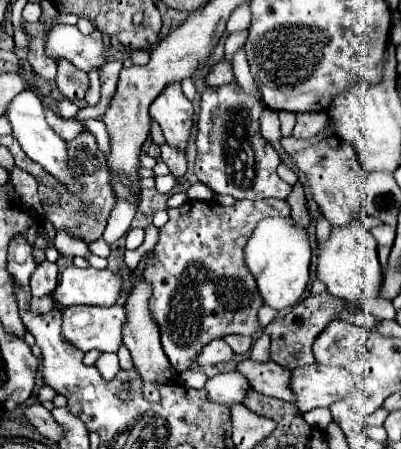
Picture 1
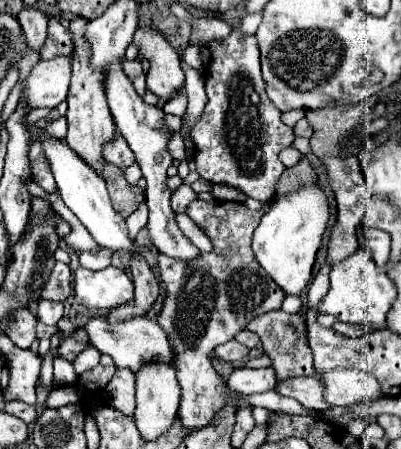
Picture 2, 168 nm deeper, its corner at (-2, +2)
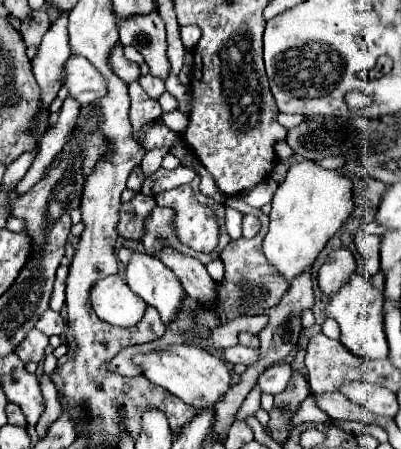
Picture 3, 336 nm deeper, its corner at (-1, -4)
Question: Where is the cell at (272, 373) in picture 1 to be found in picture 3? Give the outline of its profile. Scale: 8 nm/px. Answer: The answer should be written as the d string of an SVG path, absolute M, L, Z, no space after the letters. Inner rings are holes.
M340 392L316 394L316 406L322 412L326 412L332 420L354 420L354 422L374 424L374 414L370 414L370 410L362 410L360 406L350 404L350 400Z

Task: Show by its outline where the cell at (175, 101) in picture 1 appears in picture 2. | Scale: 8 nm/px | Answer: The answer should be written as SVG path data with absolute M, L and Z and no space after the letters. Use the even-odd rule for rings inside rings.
M139 26L133 42L139 46L139 54L151 62L147 74L147 88L159 98L171 100L173 92L183 86L183 70L181 58L175 48L153 28Z

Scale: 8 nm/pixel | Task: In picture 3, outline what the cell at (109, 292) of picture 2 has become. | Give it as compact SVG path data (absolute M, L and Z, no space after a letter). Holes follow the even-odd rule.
M118 274L100 278L90 290L90 302L96 316L114 326L134 326L146 310L146 302Z

